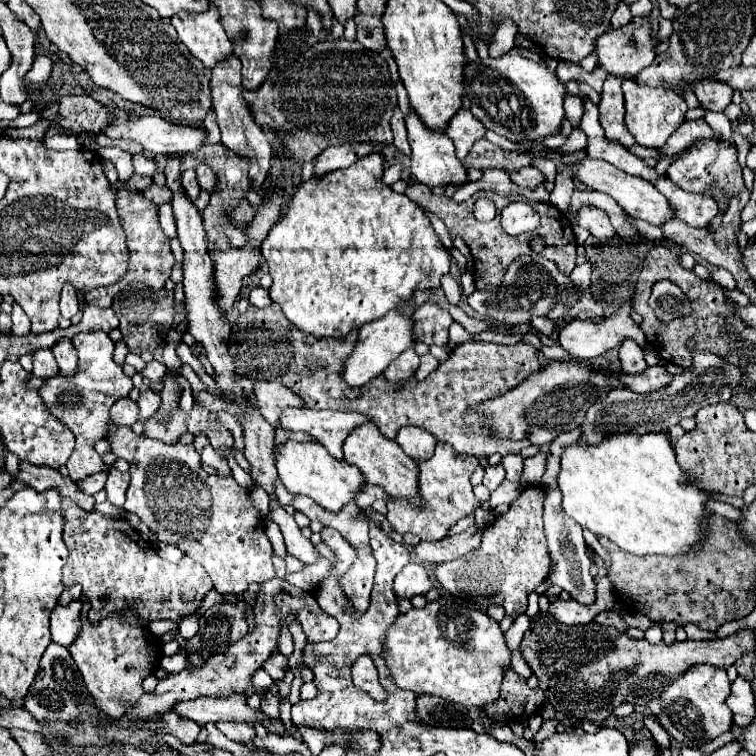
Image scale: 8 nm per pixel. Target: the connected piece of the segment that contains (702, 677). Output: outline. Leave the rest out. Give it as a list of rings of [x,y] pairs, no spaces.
[[[694,665],[692,669],[688,669],[688,673],[672,681],[672,685],[668,685],[668,689],[664,689],[664,693],[660,695],[660,725],[668,731],[678,747],[700,747],[730,731],[730,727],[734,725],[732,711],[726,705],[728,695],[730,681],[724,669],[712,669],[712,665]]]

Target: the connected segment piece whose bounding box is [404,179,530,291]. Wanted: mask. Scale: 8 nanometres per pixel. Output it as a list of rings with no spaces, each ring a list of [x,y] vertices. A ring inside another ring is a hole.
[[[410,181],[408,183],[408,189],[404,193],[408,199],[412,199],[414,203],[418,203],[422,209],[434,213],[436,217],[440,217],[446,225],[446,229],[450,231],[450,237],[462,237],[466,241],[466,245],[472,249],[472,257],[474,257],[474,265],[476,265],[476,271],[474,271],[474,283],[476,283],[476,289],[478,291],[490,291],[490,289],[496,289],[498,285],[502,285],[502,279],[506,275],[506,269],[508,265],[514,261],[514,259],[520,259],[524,255],[524,249],[528,249],[528,241],[530,241],[530,235],[518,235],[518,237],[512,237],[508,233],[504,233],[504,229],[500,227],[500,211],[510,203],[510,201],[516,201],[518,197],[498,197],[496,193],[492,191],[478,191],[474,193],[468,201],[464,203],[456,203],[454,199],[446,197],[446,195],[434,195],[430,191],[430,187],[422,185],[420,181]],[[478,197],[490,197],[494,203],[496,203],[496,217],[488,223],[480,223],[474,219],[472,215],[472,205]]]

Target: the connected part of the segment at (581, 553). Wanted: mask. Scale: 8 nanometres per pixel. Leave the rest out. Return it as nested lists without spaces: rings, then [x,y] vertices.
[[[550,489],[546,493],[546,501],[544,501],[544,531],[546,531],[546,539],[548,539],[548,549],[550,549],[550,559],[552,559],[552,569],[550,569],[550,583],[568,591],[572,595],[572,599],[580,601],[582,605],[592,605],[592,601],[596,601],[596,585],[594,585],[594,577],[590,575],[590,555],[582,537],[582,527],[572,521],[570,517],[566,517],[566,513],[562,511],[562,497],[558,489]]]

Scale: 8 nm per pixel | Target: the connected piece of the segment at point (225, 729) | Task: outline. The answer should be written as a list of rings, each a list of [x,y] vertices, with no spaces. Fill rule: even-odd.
[[[218,721],[216,727],[232,741],[250,745],[250,737],[254,737],[254,727],[248,723],[234,723],[234,721]]]

